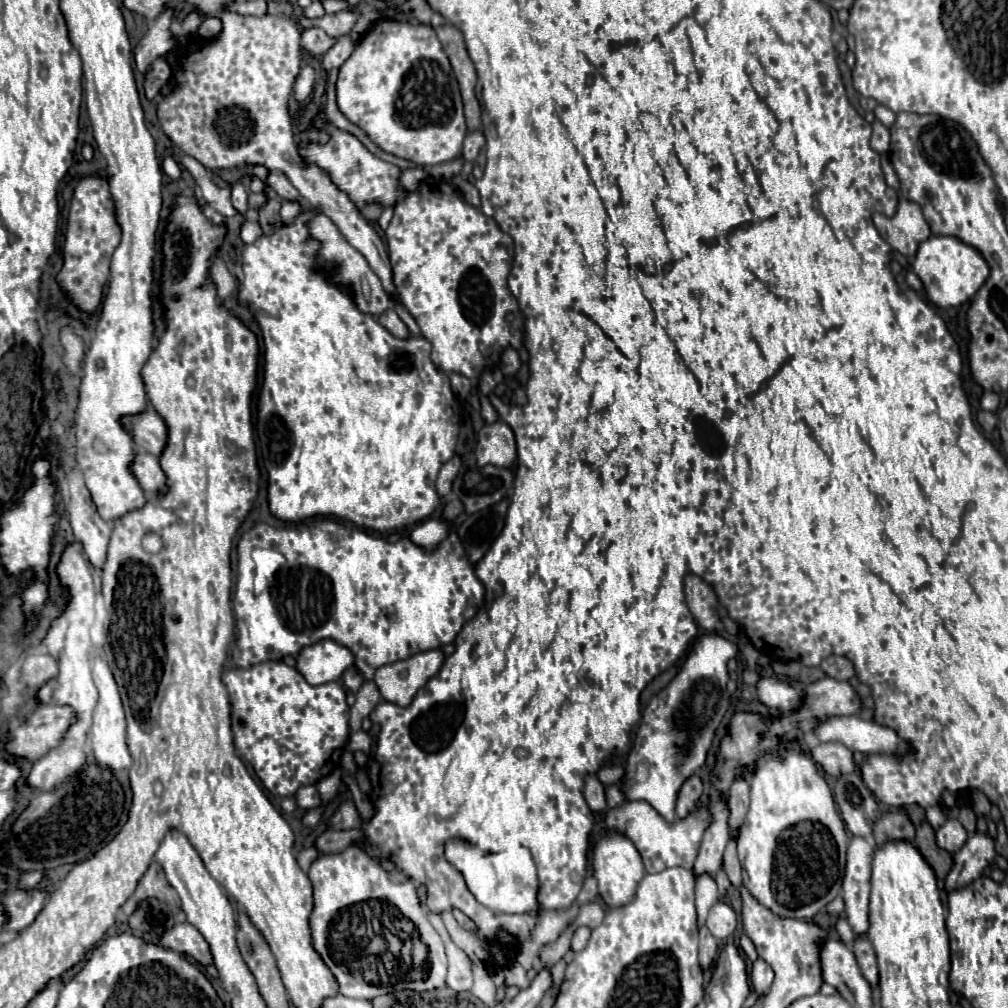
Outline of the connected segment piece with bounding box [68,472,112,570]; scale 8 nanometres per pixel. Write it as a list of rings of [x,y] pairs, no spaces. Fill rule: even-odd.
[[[80,472],[68,474],[70,484],[70,506],[68,506],[68,520],[76,540],[82,544],[84,554],[88,556],[90,564],[96,570],[102,570],[106,562],[106,550],[110,542],[112,528],[104,522],[90,498],[90,492],[84,484]]]

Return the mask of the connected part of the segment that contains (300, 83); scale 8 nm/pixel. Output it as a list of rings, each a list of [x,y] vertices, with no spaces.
[[[304,66],[294,84],[296,102],[306,102],[312,94],[312,86],[314,86],[314,70],[312,70],[312,66]]]

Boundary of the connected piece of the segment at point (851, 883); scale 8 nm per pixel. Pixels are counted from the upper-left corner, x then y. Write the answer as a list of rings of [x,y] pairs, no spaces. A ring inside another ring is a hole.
[[[854,836],[848,846],[848,862],[842,884],[842,896],[846,902],[846,918],[860,938],[868,932],[868,896],[870,896],[870,860],[874,854],[874,844],[866,838]]]

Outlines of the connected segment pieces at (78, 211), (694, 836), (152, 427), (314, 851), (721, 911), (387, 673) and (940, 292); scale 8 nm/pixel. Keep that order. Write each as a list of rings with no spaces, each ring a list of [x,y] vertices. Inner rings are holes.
[[[82,178],[74,190],[68,230],[66,230],[66,266],[58,274],[58,284],[70,294],[74,304],[86,312],[94,312],[102,298],[102,288],[108,282],[110,256],[120,244],[120,228],[114,218],[114,202],[104,178]]]
[[[626,802],[618,808],[612,808],[606,816],[606,826],[610,830],[620,830],[622,834],[628,834],[628,838],[632,838],[632,842],[636,844],[646,872],[654,874],[654,872],[662,872],[666,868],[672,866],[684,866],[684,868],[692,868],[696,854],[698,854],[698,846],[702,840],[702,832],[708,826],[708,812],[706,810],[696,810],[690,816],[686,816],[684,820],[678,820],[676,824],[668,824],[650,804],[646,802]]]
[[[148,406],[148,410],[138,416],[124,418],[122,424],[128,428],[138,448],[154,456],[160,456],[164,452],[164,446],[168,442],[168,428],[152,406]]]
[[[306,848],[306,850],[302,850],[300,856],[298,856],[298,864],[300,864],[300,868],[302,868],[304,872],[308,872],[310,864],[312,864],[318,856],[320,856],[320,850],[318,850],[318,848]]]
[[[722,900],[712,906],[712,910],[708,914],[708,920],[706,920],[708,930],[718,940],[726,940],[728,936],[732,936],[734,930],[736,930],[736,924],[738,924],[736,912],[732,910],[730,904],[726,904]]]
[[[428,650],[414,654],[406,660],[380,666],[374,674],[374,682],[386,702],[398,706],[410,706],[412,698],[440,670],[444,664],[444,654],[440,650]]]
[[[930,236],[926,242],[920,244],[912,266],[924,284],[928,302],[939,308],[954,308],[966,304],[976,294],[976,290],[980,290],[990,274],[990,266],[984,256],[974,246],[968,246],[954,236]]]

